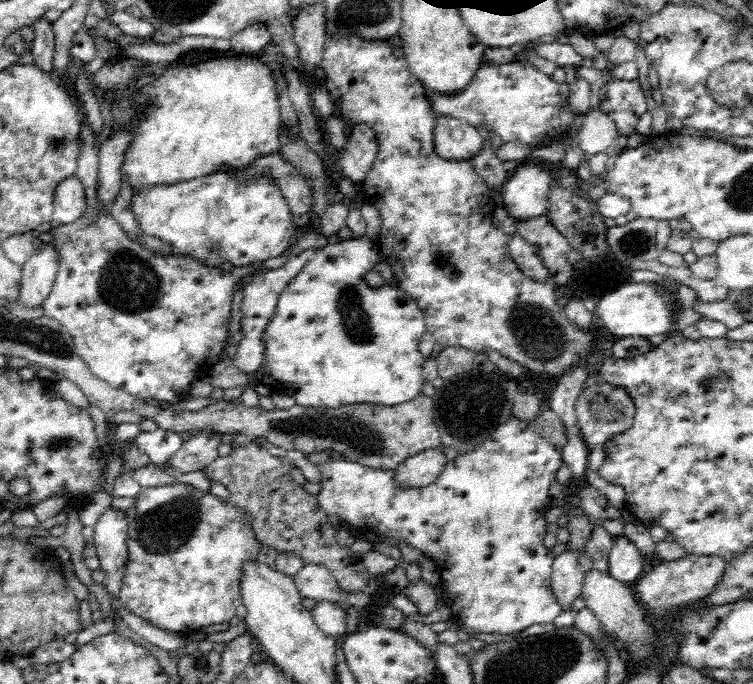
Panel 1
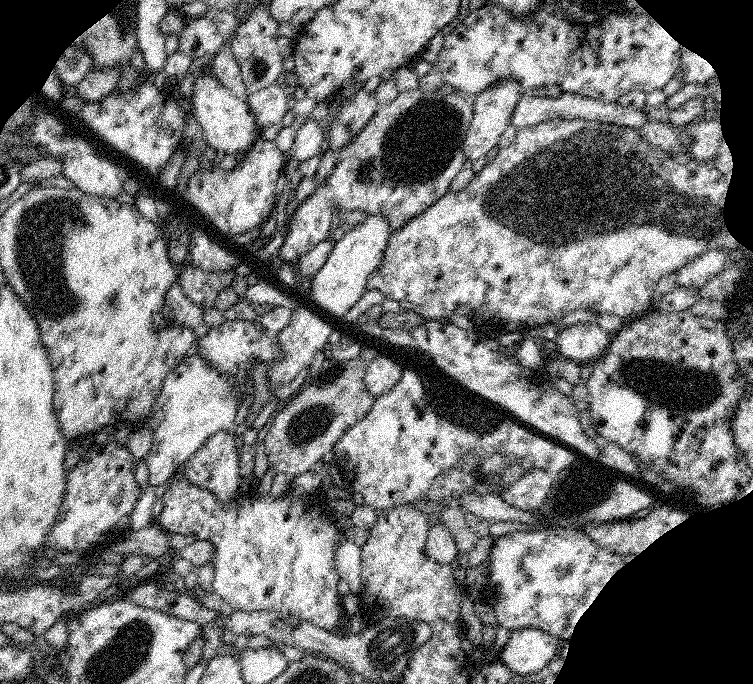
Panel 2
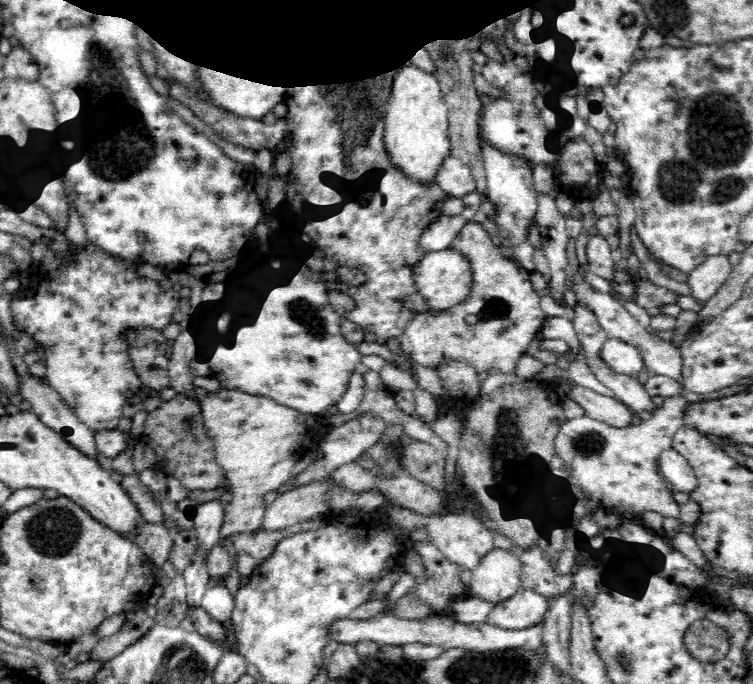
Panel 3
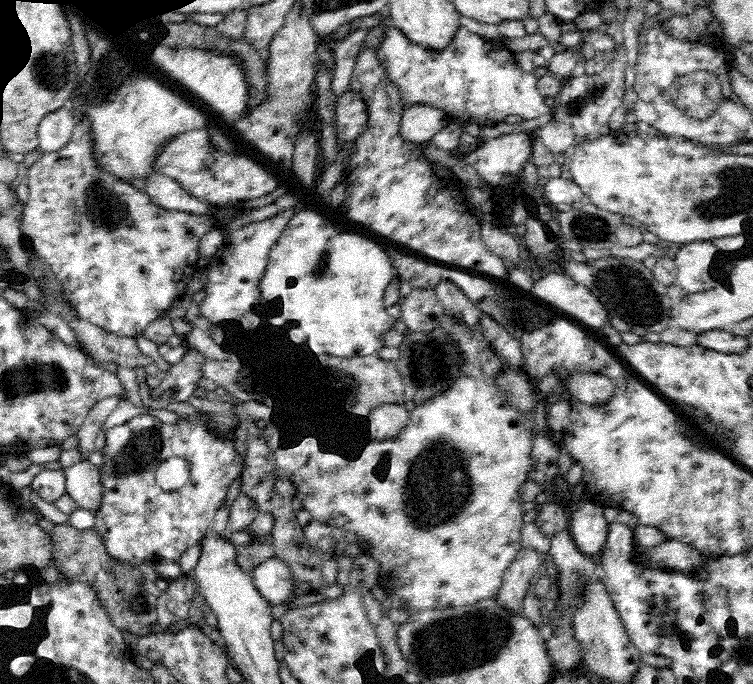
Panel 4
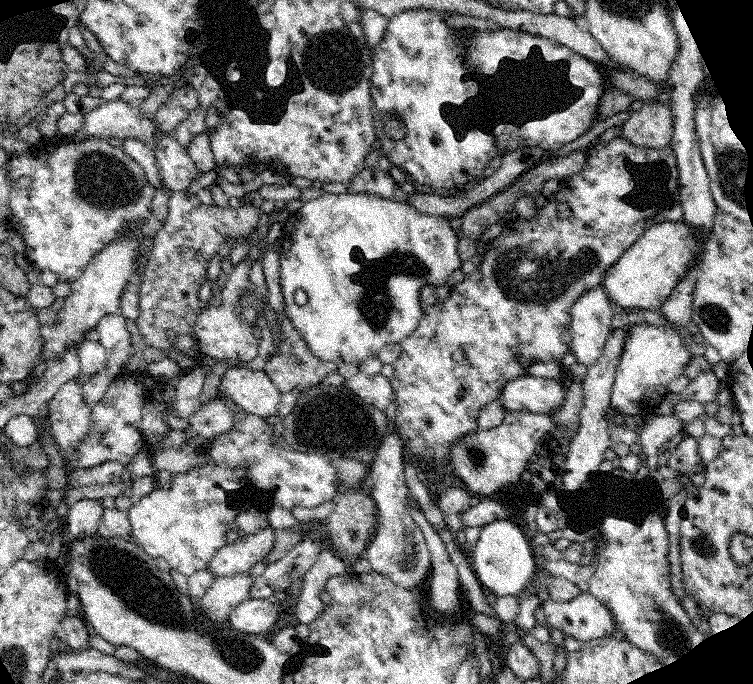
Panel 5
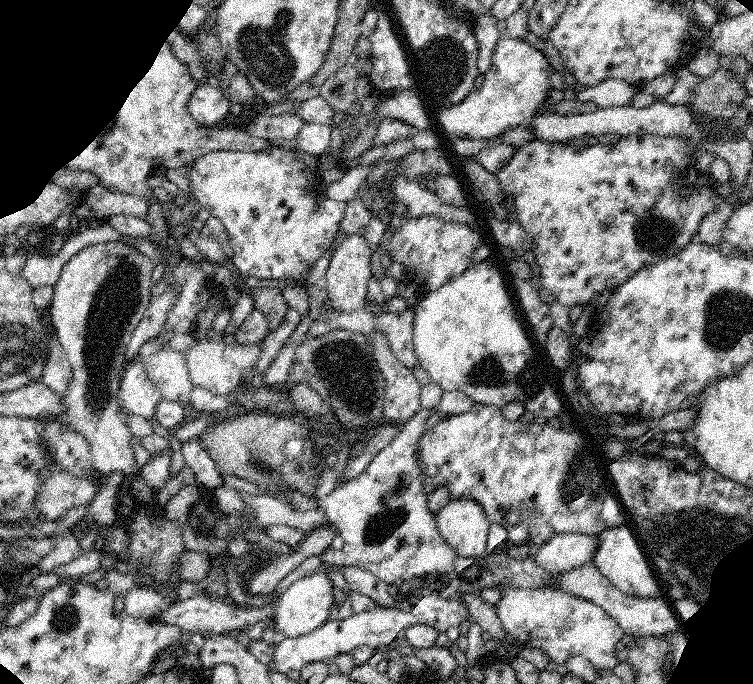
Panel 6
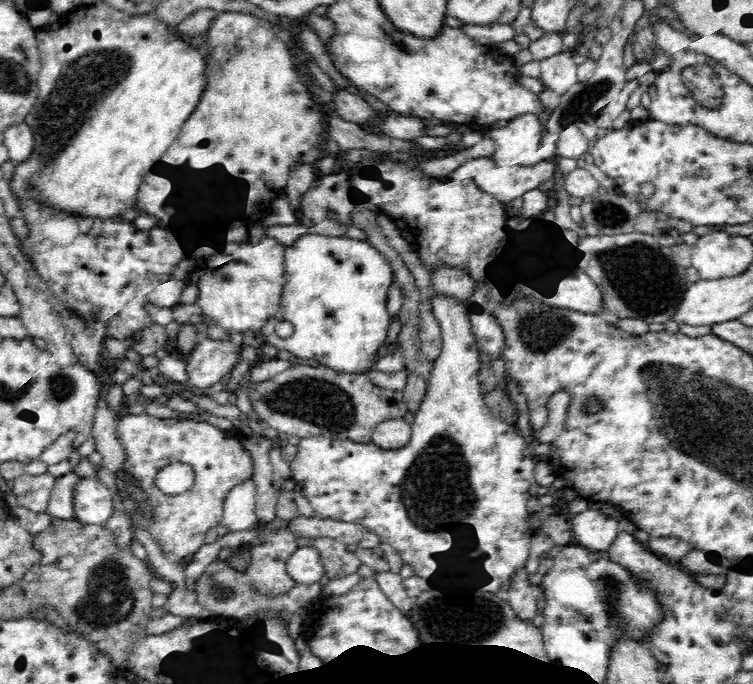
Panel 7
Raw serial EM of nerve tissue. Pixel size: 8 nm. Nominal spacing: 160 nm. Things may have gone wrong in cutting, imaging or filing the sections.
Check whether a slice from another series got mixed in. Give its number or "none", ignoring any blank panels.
none

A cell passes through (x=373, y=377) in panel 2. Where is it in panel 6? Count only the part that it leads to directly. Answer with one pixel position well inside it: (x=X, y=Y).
(x=347, y=275)

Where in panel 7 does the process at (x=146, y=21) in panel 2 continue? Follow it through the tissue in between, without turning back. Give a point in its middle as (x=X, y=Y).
(x=551, y=12)

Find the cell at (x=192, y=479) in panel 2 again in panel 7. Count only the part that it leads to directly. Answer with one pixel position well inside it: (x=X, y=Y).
(x=214, y=358)

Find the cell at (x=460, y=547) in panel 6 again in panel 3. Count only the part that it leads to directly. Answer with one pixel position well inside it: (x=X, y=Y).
(x=444, y=278)

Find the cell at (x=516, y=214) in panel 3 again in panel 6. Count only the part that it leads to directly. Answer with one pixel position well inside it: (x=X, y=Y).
(x=561, y=625)

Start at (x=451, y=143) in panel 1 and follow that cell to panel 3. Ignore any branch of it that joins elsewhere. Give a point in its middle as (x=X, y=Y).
(x=452, y=175)

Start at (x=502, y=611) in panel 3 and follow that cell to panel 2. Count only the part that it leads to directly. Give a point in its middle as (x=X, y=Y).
(x=584, y=344)

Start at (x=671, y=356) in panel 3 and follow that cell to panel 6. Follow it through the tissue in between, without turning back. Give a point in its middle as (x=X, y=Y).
(x=374, y=627)

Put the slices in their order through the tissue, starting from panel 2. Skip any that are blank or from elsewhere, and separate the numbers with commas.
2, 7, 4, 1, 5, 6, 3

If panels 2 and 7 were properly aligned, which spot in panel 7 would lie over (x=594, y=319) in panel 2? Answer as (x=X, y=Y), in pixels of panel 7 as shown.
(x=628, y=522)

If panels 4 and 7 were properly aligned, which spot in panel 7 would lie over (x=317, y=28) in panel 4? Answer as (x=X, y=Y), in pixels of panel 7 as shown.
(x=286, y=14)

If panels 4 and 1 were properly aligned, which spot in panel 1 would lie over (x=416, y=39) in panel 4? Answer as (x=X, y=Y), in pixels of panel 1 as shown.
(x=430, y=63)

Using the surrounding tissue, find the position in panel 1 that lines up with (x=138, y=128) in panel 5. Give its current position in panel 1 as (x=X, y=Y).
(x=126, y=488)

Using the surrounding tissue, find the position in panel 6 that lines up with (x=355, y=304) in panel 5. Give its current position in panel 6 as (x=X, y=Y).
(x=478, y=342)

